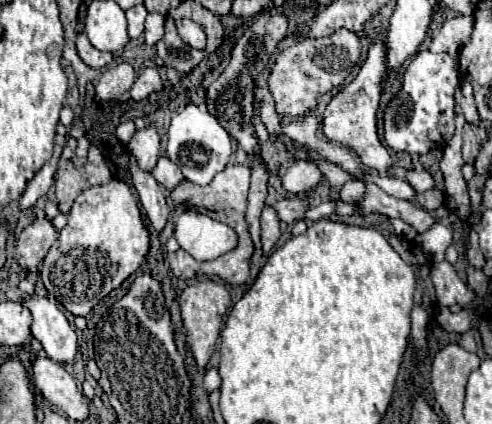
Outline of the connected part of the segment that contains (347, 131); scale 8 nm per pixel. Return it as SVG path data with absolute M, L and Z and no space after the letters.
M379 32L371 38L367 60L363 62L359 74L355 76L355 80L349 86L345 86L337 96L333 96L333 100L325 108L325 118L323 118L325 136L331 142L339 142L339 144L351 148L367 168L377 170L377 172L391 168L391 156L389 156L387 148L379 142L377 126L375 126L379 96L383 90L385 74L387 74L387 62L385 62L387 46L385 46L385 40L381 40L381 38L383 36Z

